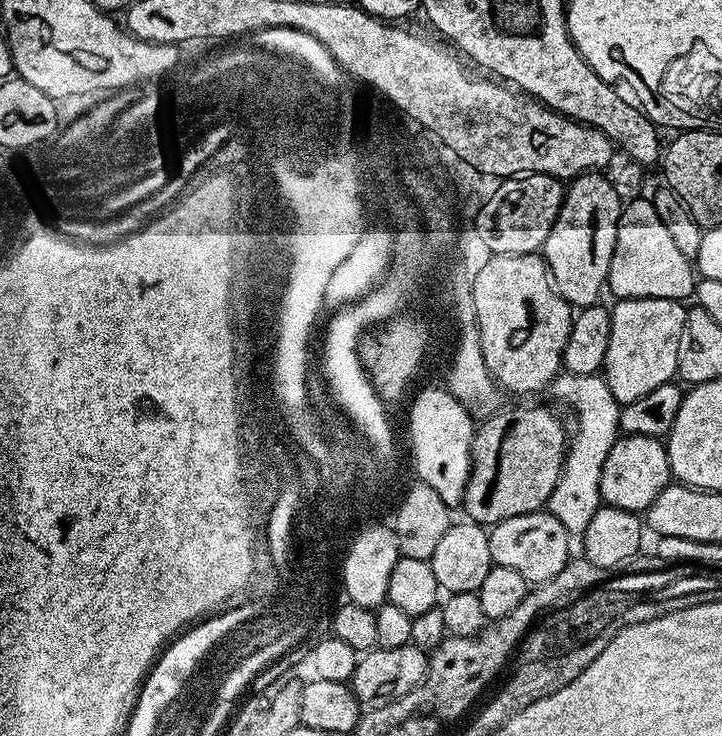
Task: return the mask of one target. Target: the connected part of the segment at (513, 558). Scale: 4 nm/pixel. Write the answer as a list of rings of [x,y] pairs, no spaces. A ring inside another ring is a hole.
[[[547,510],[518,514],[491,525],[488,541],[493,565],[510,566],[510,570],[518,570],[518,574],[522,574],[522,578],[526,578],[532,586],[545,584],[547,580],[554,578],[570,559],[568,531]]]

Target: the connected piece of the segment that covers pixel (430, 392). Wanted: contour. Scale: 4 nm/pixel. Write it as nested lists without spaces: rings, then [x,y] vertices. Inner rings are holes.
[[[439,386],[424,388],[412,400],[412,409],[406,417],[406,424],[412,427],[413,440],[416,441],[416,461],[419,464],[420,472],[423,472],[421,479],[426,486],[434,486],[442,502],[449,506],[456,506],[464,499],[464,483],[468,480],[468,469],[472,466],[472,437],[474,435],[474,423],[472,416],[461,401],[448,399]]]

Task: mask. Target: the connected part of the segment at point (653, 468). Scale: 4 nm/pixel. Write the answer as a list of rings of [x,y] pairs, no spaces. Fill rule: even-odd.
[[[621,435],[614,442],[602,466],[600,499],[609,508],[621,508],[637,514],[647,513],[648,507],[670,483],[672,467],[668,461],[665,441],[658,436]]]

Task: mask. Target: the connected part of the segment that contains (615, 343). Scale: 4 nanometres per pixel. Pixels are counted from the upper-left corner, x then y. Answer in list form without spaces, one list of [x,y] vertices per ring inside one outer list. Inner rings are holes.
[[[620,298],[615,303],[610,308],[610,346],[606,346],[602,375],[610,394],[623,406],[677,375],[678,346],[688,308],[670,298]]]

